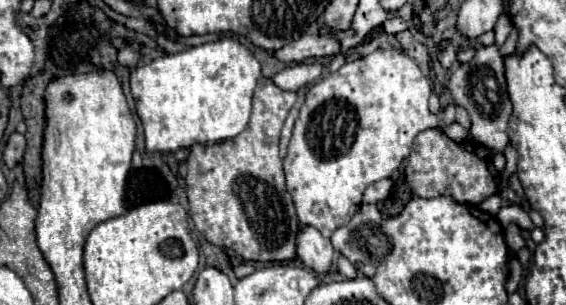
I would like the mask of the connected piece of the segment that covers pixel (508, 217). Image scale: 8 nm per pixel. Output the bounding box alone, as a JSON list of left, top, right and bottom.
[496,204,534,230]

